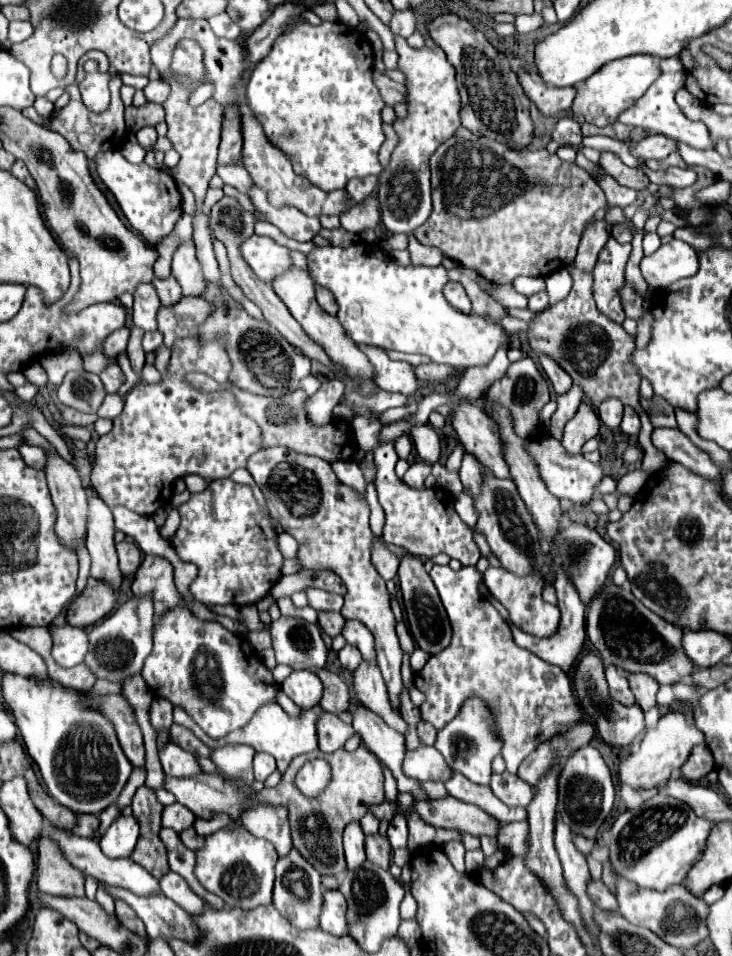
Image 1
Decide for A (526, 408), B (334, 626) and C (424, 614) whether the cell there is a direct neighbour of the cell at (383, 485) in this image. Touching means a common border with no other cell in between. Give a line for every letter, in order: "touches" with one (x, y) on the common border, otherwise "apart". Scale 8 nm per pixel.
A: apart
B: apart
C: touches (414, 553)

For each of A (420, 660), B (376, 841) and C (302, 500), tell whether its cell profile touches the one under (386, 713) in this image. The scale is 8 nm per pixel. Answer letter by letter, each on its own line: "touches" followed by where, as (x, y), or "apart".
A: apart
B: apart
C: touches (386, 687)

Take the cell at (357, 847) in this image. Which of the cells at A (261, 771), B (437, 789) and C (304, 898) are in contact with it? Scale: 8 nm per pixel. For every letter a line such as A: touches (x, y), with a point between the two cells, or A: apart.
A: apart
B: apart
C: apart

